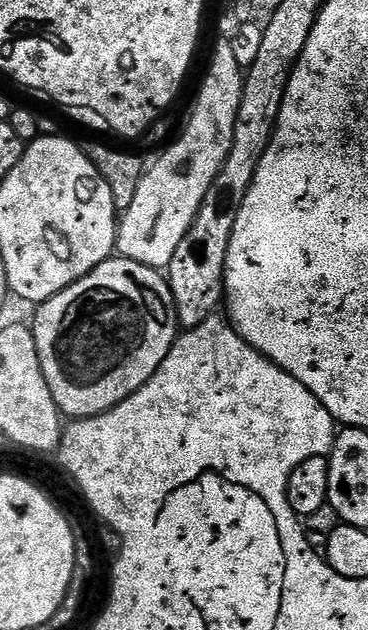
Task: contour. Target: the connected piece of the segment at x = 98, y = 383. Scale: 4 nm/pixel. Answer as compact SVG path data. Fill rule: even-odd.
M110 256L35 310L33 330L40 369L60 413L67 419L96 417L133 395L161 367L181 332L166 276L128 257Z

